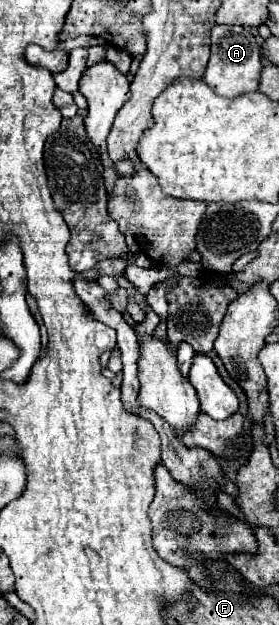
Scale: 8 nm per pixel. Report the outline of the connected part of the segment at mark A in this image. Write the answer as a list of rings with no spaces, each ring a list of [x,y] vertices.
[[[215,25],[215,29],[211,31],[211,57],[209,57],[203,81],[217,95],[237,97],[243,93],[257,91],[261,69],[263,69],[261,49],[255,37],[247,29],[237,27],[237,25]]]

